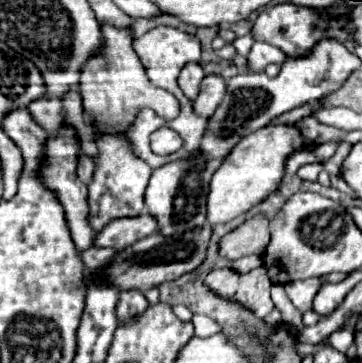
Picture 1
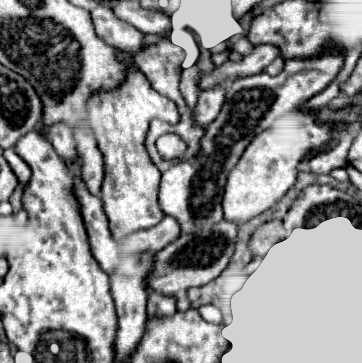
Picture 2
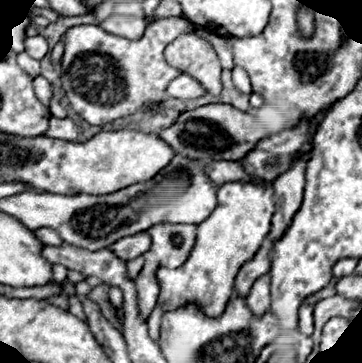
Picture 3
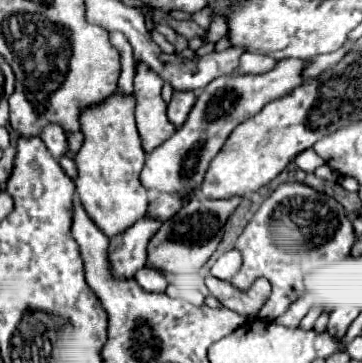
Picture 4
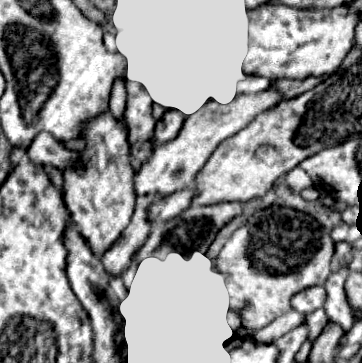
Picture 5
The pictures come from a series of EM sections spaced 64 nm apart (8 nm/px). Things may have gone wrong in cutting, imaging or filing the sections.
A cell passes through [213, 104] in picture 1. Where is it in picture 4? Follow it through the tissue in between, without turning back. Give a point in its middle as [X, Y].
[178, 110]

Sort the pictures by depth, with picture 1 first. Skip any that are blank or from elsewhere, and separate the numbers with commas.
1, 2, 3, 4, 5

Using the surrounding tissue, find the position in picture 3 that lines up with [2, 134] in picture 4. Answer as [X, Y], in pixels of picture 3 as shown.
[301, 323]

